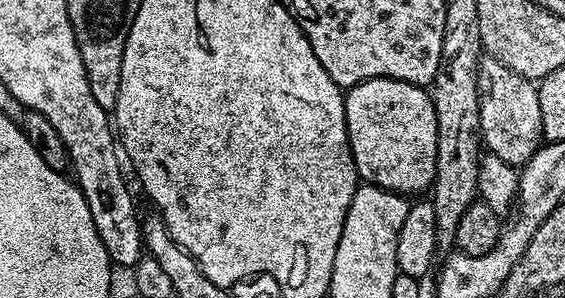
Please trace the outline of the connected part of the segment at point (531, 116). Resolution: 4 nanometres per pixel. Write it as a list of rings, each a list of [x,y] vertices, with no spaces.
[[[482,55],[477,62],[477,89],[484,147],[492,155],[503,158],[503,162],[514,166],[525,165],[543,143],[537,84],[515,74],[515,70],[507,70],[503,62]]]

